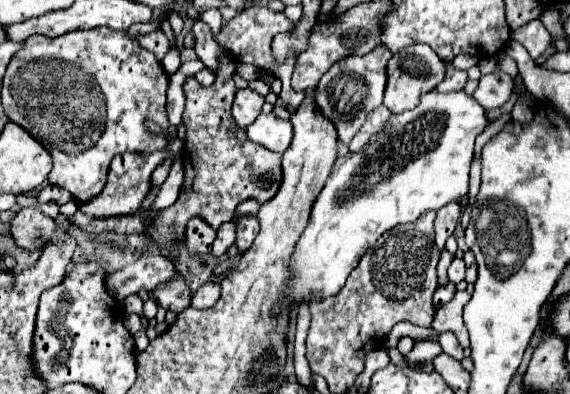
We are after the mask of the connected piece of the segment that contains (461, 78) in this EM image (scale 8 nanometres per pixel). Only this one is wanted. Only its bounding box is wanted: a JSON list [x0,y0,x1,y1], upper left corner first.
[437,66,467,92]

